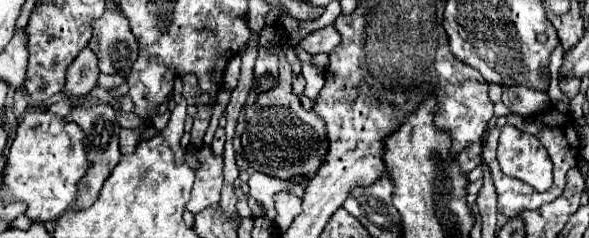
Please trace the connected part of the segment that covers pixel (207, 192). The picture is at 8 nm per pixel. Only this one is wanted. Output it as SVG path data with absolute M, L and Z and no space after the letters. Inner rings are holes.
M203 146L195 152L201 162L201 168L195 172L195 186L191 192L191 200L187 202L187 210L197 214L207 206L219 202L223 188L223 156L215 156L209 146Z

